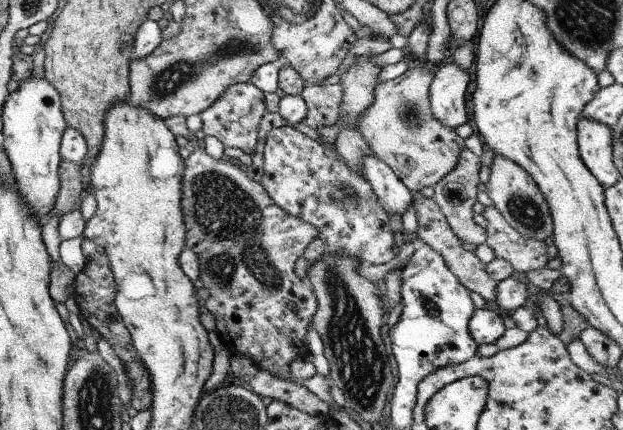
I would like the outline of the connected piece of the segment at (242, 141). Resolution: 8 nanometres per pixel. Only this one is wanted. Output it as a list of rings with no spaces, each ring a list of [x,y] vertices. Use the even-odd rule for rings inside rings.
[[[235,83],[227,87],[227,90],[203,112],[200,112],[203,127],[202,130],[209,136],[215,136],[224,146],[241,148],[247,154],[255,152],[258,143],[258,132],[263,115],[267,112],[264,103],[264,92],[253,83]]]

